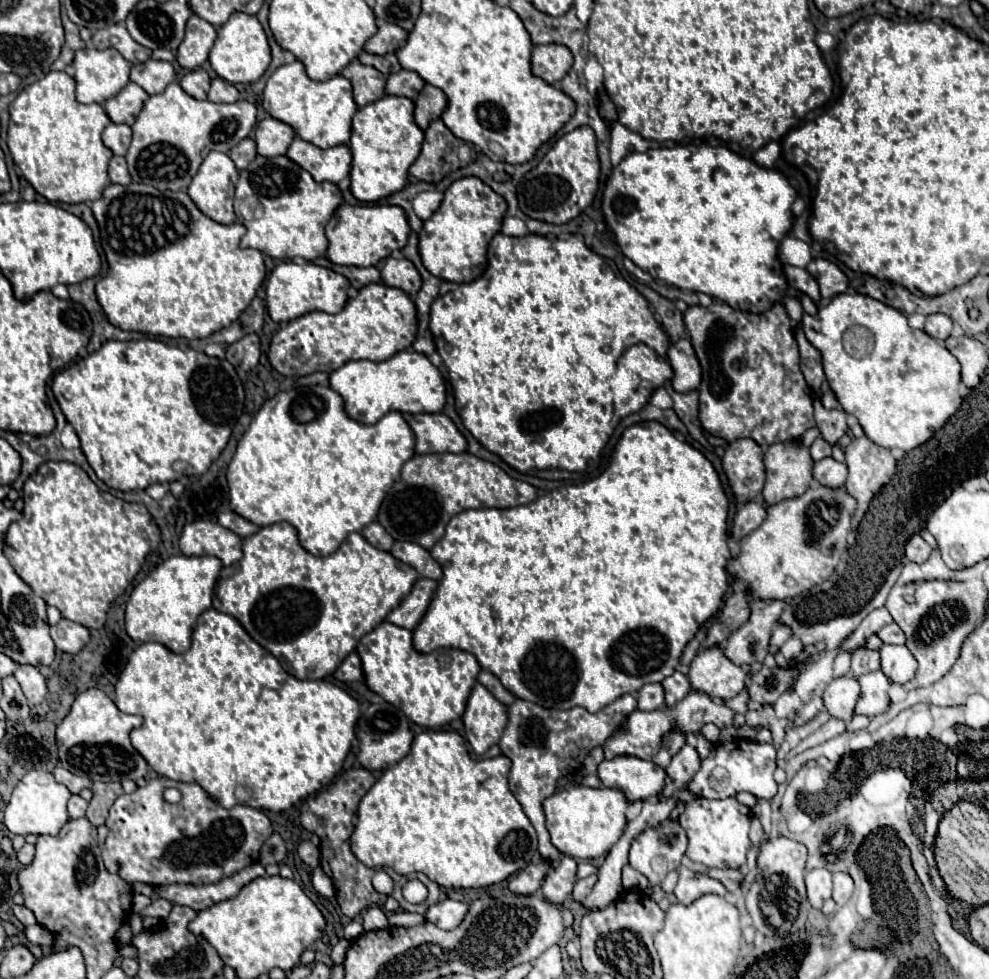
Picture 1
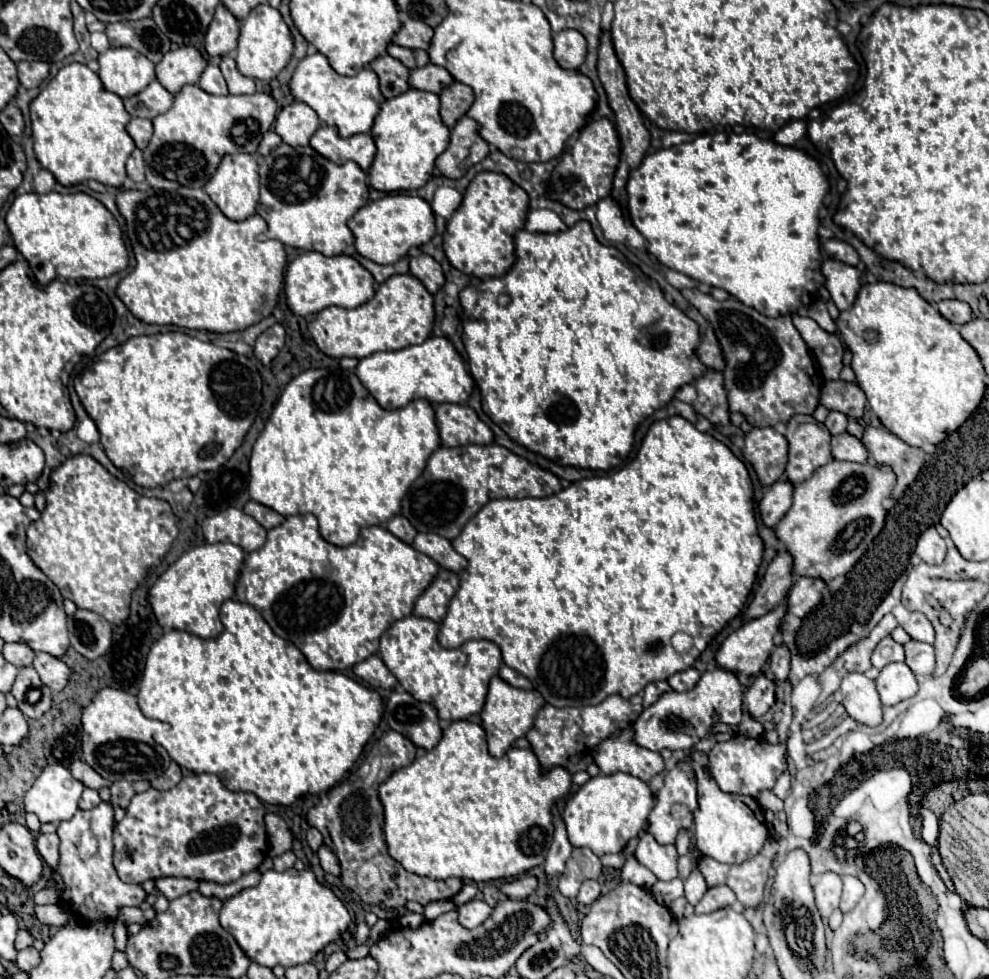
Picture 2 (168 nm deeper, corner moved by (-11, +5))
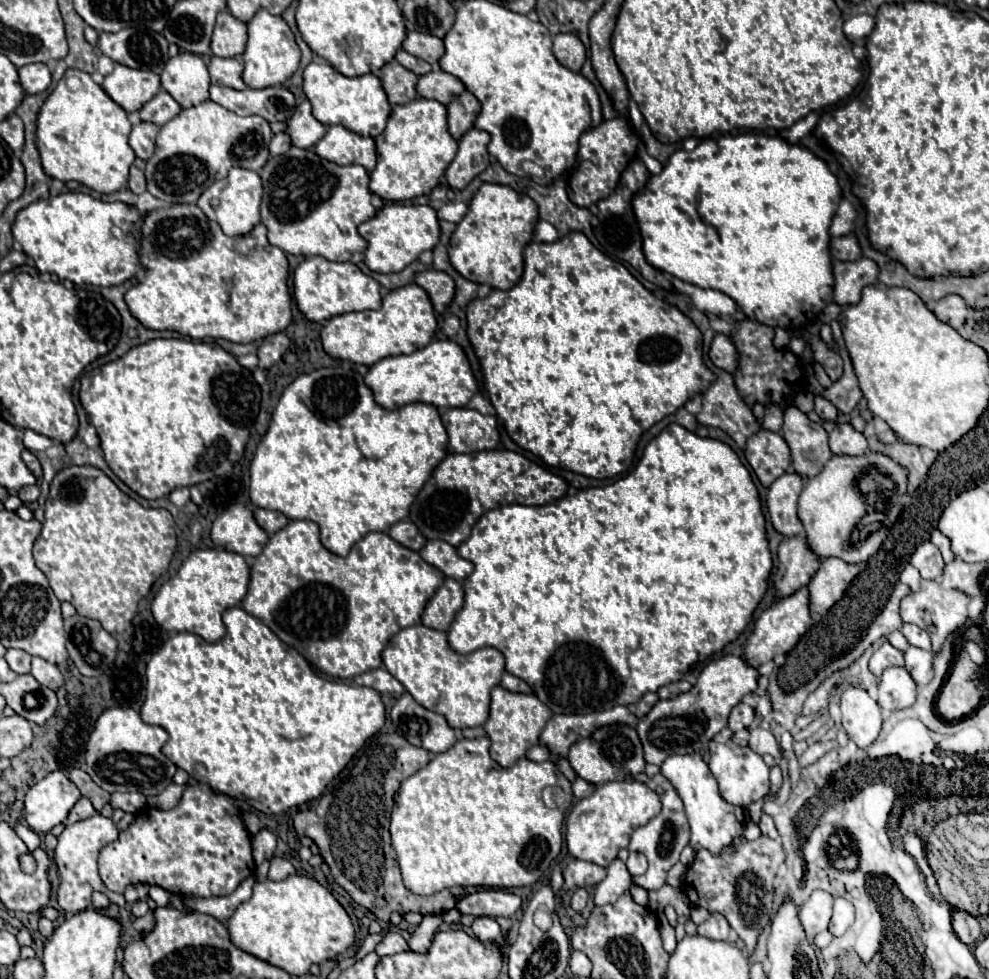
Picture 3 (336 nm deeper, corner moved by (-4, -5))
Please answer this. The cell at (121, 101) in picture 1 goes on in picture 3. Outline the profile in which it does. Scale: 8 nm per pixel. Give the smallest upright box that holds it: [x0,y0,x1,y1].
[139,90,183,126]

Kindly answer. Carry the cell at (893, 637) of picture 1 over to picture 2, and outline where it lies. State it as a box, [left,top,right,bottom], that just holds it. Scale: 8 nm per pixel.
[902,612,934,644]

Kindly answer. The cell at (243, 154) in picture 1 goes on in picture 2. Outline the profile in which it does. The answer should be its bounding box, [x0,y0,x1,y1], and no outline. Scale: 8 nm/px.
[258,130,282,156]

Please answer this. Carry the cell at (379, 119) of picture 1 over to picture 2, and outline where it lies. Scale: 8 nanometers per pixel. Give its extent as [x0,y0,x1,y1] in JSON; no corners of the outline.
[368,88,450,192]

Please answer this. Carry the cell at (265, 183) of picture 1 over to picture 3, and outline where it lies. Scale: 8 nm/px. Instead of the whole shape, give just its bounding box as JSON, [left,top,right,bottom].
[261,148,377,262]

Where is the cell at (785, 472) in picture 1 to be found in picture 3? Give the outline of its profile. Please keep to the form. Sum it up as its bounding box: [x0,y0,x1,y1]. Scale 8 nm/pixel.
[783,406,833,478]

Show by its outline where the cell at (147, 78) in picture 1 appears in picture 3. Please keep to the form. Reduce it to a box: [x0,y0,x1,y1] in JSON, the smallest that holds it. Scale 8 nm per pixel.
[161,52,209,108]

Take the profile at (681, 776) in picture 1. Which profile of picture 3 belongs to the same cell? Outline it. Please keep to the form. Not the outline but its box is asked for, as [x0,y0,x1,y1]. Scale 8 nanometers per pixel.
[629,790,689,890]

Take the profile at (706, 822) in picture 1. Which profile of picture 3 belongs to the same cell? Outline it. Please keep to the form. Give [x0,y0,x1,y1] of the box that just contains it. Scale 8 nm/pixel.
[661,754,745,854]

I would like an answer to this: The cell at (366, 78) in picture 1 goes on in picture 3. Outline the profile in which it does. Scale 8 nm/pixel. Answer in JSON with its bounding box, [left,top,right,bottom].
[381,60,419,106]

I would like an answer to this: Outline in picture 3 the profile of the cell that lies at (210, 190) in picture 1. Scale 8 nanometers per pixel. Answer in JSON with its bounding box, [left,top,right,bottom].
[197,166,263,236]

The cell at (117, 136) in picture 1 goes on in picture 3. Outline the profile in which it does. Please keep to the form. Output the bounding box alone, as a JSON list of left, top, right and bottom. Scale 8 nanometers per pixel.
[129,122,159,160]

